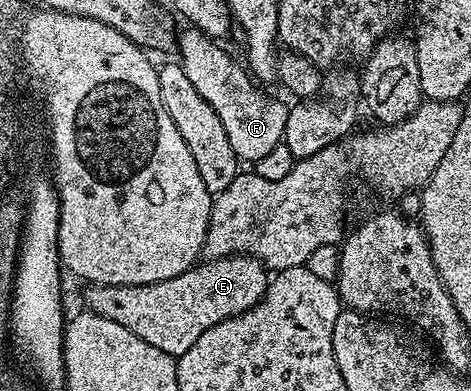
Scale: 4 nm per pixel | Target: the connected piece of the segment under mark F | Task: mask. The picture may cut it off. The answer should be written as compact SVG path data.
M186 27L176 39L176 50L178 49L177 60L182 66L184 75L192 82L192 87L204 95L204 99L220 115L220 123L224 123L224 132L228 134L228 143L232 143L232 151L236 151L239 162L253 163L264 159L272 147L283 144L286 136L286 124L290 110L287 102L282 102L280 98L273 97L270 93L265 93L263 86L255 81L253 76L244 68L241 60L233 61L224 50L221 49L219 42L213 37L209 37L204 31L193 27Z

